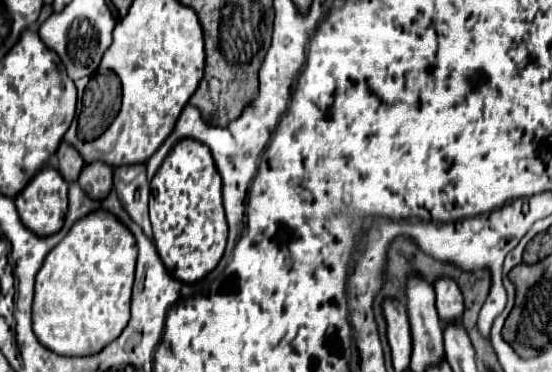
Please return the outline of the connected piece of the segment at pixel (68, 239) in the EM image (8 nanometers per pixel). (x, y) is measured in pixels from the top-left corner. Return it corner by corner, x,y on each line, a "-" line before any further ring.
93,211
81,217
55,249
45,257
35,281
33,301
33,331
37,339
59,355
89,355
117,339
129,323
131,287
137,263
137,243
133,233
113,215

